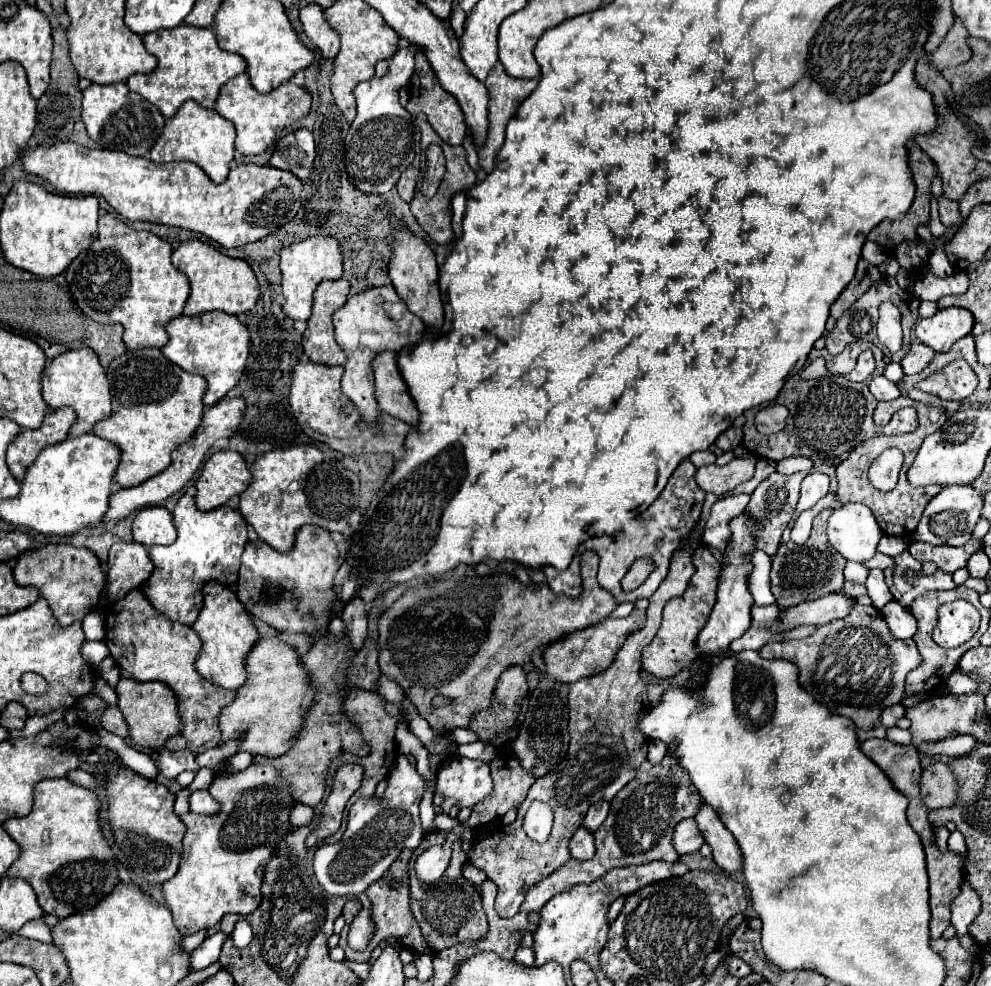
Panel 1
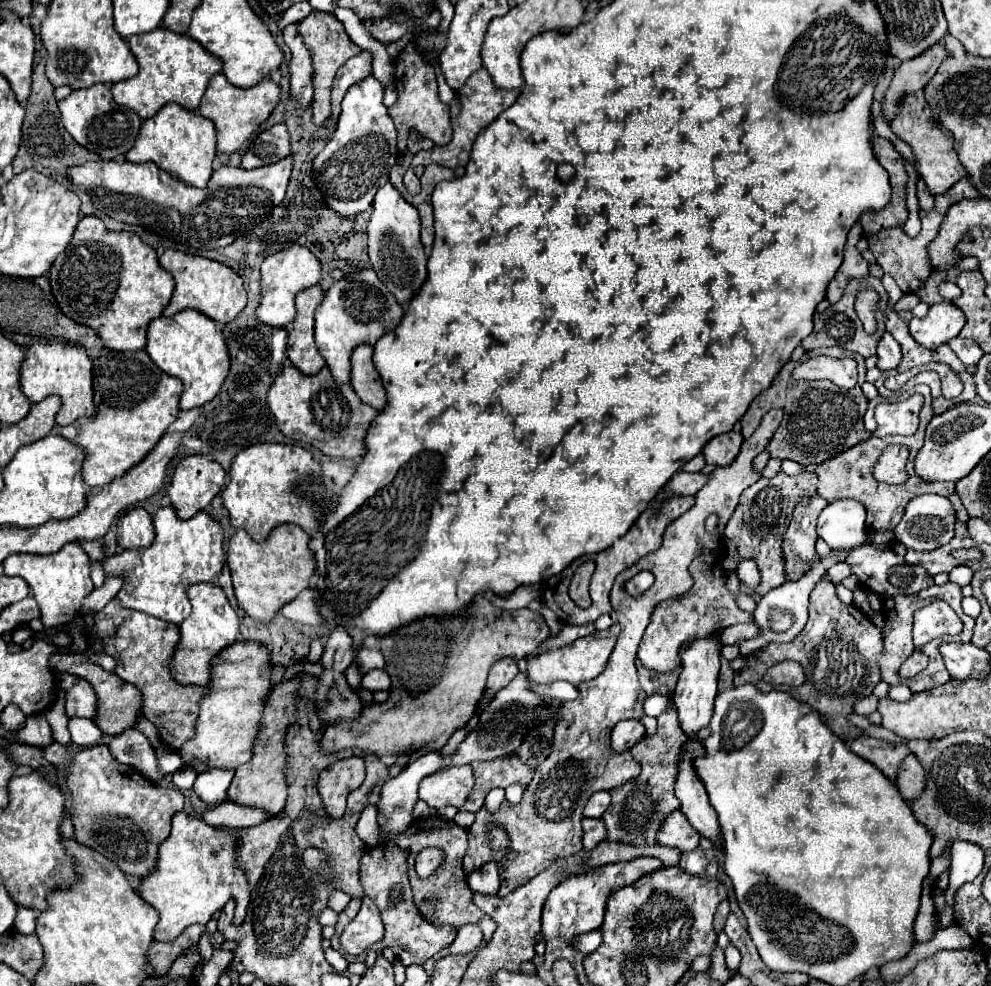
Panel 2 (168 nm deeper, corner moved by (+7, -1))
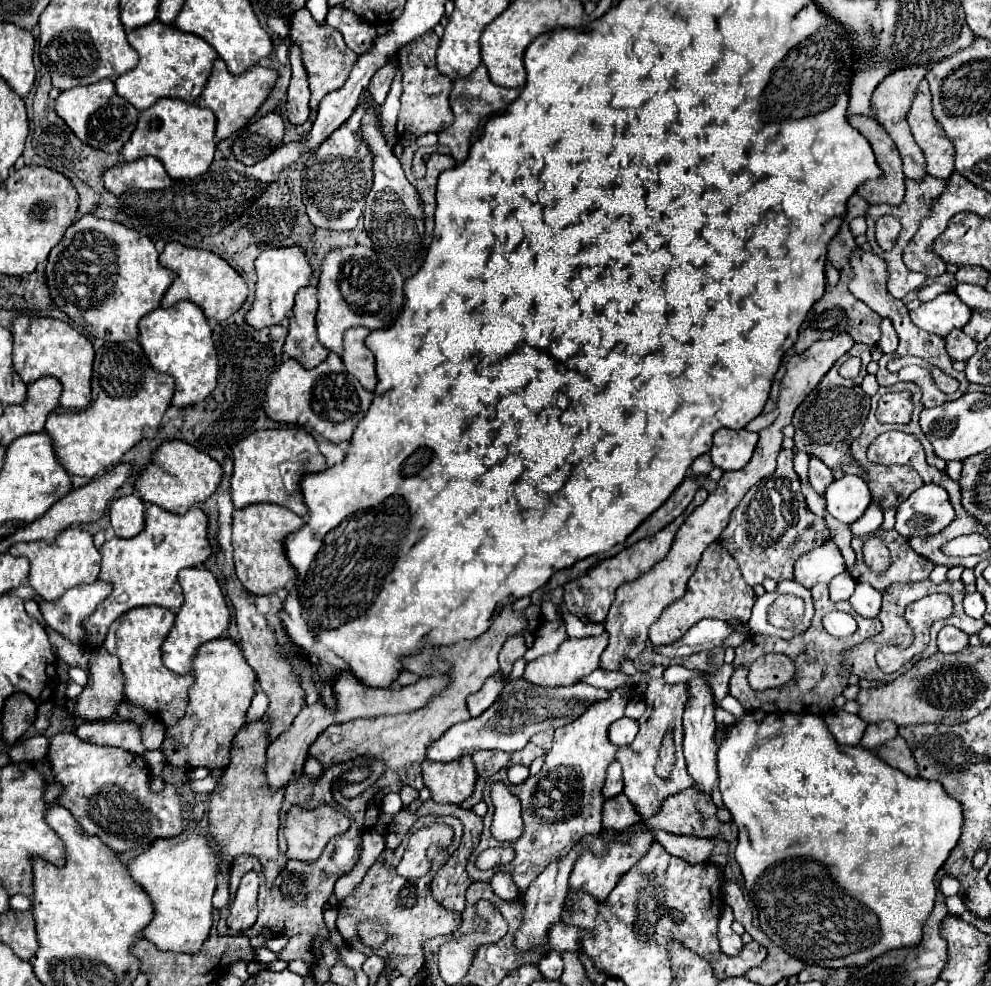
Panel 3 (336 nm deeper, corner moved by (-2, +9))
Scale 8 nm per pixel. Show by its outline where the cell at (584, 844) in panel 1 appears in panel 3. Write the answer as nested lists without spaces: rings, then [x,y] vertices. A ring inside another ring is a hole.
[[[624,792],[606,800],[602,816],[604,816],[602,818],[604,828],[614,828],[614,830],[624,830],[626,826],[640,822],[640,814],[636,812],[634,804],[626,798]]]

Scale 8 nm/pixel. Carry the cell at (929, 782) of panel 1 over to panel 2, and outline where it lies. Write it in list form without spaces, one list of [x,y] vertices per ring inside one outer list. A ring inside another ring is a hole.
[[[913,754],[907,756],[905,764],[901,764],[895,784],[907,802],[917,800],[925,792],[925,770]]]

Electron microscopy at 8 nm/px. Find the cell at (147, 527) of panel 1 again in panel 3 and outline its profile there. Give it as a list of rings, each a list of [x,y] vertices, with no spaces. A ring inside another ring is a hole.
[[[134,494],[114,500],[108,514],[118,538],[132,538],[144,528],[144,502]]]

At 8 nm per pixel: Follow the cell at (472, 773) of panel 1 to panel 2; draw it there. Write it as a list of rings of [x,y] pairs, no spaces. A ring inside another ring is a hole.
[[[469,764],[449,766],[421,780],[419,798],[425,800],[431,808],[443,808],[443,806],[461,808],[473,784],[475,784],[475,778]]]

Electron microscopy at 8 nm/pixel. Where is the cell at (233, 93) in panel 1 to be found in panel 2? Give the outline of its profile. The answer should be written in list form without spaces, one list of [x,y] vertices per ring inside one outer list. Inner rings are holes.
[[[215,74],[207,86],[207,92],[201,100],[199,114],[215,122],[217,128],[217,152],[233,154],[237,152],[253,134],[255,130],[271,116],[275,106],[281,100],[281,86],[273,80],[261,80],[261,84],[251,88],[237,88],[229,84],[225,74]]]

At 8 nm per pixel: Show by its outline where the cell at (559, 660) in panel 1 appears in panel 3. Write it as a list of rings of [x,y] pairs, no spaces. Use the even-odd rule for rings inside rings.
[[[606,632],[596,636],[596,638],[594,636],[590,636],[590,638],[568,638],[566,642],[560,644],[560,648],[556,652],[544,654],[544,656],[528,662],[522,678],[528,680],[530,684],[544,686],[544,688],[572,686],[572,684],[580,682],[580,678],[588,676],[590,672],[594,672],[600,666],[600,656],[602,656],[606,646],[608,646],[608,634]]]

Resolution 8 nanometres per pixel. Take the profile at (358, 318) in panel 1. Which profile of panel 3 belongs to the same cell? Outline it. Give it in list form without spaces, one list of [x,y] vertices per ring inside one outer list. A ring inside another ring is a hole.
[[[346,246],[328,252],[320,264],[318,280],[318,340],[330,352],[342,352],[342,336],[346,328],[366,326],[370,330],[388,328],[404,306],[404,278],[386,260],[366,246]]]

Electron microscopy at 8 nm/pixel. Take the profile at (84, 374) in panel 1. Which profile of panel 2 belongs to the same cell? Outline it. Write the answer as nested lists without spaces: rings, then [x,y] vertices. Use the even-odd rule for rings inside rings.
[[[37,342],[29,346],[25,362],[21,366],[21,390],[31,402],[41,402],[47,396],[57,394],[63,402],[57,414],[57,424],[69,426],[71,422],[79,418],[89,418],[95,412],[91,368],[93,368],[93,362],[87,356],[83,346],[65,344],[65,342],[53,342],[53,344]]]

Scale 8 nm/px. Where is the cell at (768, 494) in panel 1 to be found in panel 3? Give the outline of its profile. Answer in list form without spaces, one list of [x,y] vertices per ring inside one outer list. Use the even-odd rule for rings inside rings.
[[[780,450],[778,466],[776,466],[774,474],[760,480],[758,484],[754,484],[748,490],[748,494],[738,504],[738,508],[734,508],[734,512],[730,516],[730,524],[726,526],[726,530],[722,532],[718,542],[734,556],[734,560],[738,560],[738,566],[742,570],[746,584],[754,586],[754,584],[762,584],[766,578],[772,578],[774,582],[790,580],[792,572],[794,572],[794,560],[798,560],[798,556],[802,556],[802,552],[808,552],[810,548],[824,544],[828,538],[830,538],[830,532],[828,532],[826,520],[810,512],[810,508],[806,506],[806,500],[800,492],[800,480],[792,468],[792,450]]]

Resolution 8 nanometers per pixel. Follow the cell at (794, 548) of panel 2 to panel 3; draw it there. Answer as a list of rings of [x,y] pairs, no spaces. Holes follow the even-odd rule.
[[[810,456],[810,484],[814,486],[814,490],[818,494],[824,494],[826,492],[826,486],[832,480],[834,480],[832,470],[822,460],[818,460],[816,456]]]

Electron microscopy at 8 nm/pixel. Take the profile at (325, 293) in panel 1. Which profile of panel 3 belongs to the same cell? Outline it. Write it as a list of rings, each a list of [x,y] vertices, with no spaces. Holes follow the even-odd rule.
[[[306,286],[296,294],[290,316],[290,328],[284,342],[284,354],[298,360],[304,368],[314,368],[326,360],[328,350],[316,338],[316,286]]]

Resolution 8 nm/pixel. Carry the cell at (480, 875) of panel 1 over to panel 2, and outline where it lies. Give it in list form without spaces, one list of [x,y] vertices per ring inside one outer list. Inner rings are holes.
[[[489,862],[483,868],[471,872],[467,876],[467,884],[473,892],[481,892],[481,894],[497,894],[497,886],[499,886],[499,870],[497,864]]]

